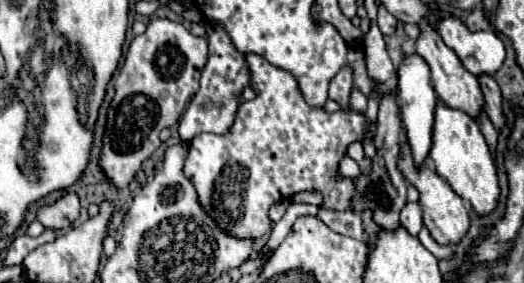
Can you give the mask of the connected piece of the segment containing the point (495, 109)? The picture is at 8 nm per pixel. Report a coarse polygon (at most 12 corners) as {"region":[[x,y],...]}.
{"region":[[488,75],[478,77],[486,115],[498,131],[506,125],[502,91]]}

